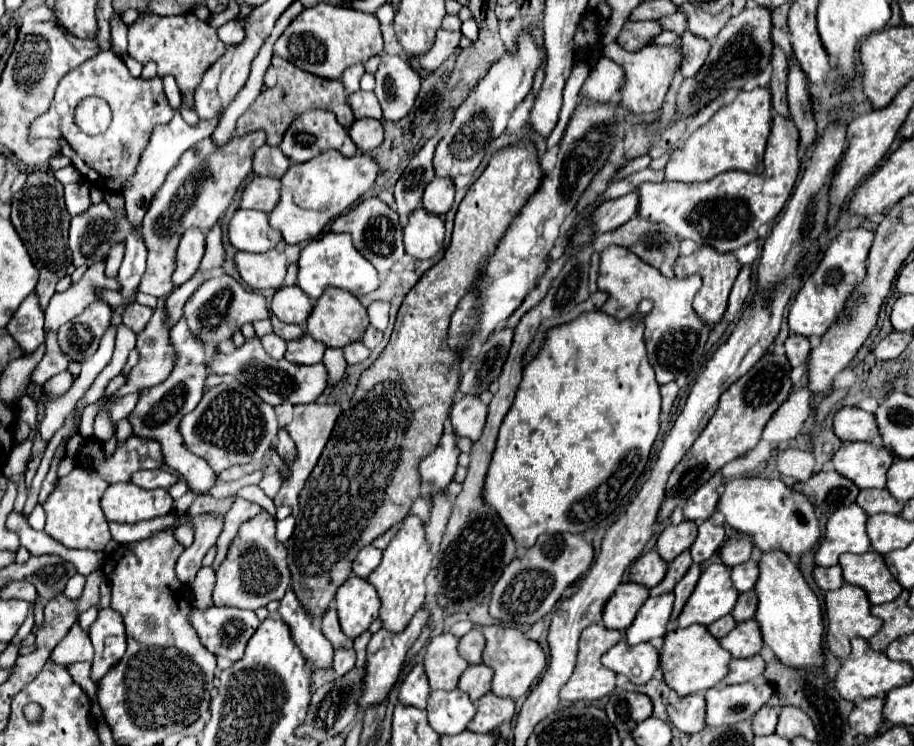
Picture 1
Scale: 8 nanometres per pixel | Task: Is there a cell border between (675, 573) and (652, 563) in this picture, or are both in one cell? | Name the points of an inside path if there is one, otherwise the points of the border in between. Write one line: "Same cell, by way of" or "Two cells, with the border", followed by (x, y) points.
Two cells, with the border (650, 589), (654, 588), (654, 586), (658, 586), (658, 584), (662, 582), (668, 569), (668, 563)

